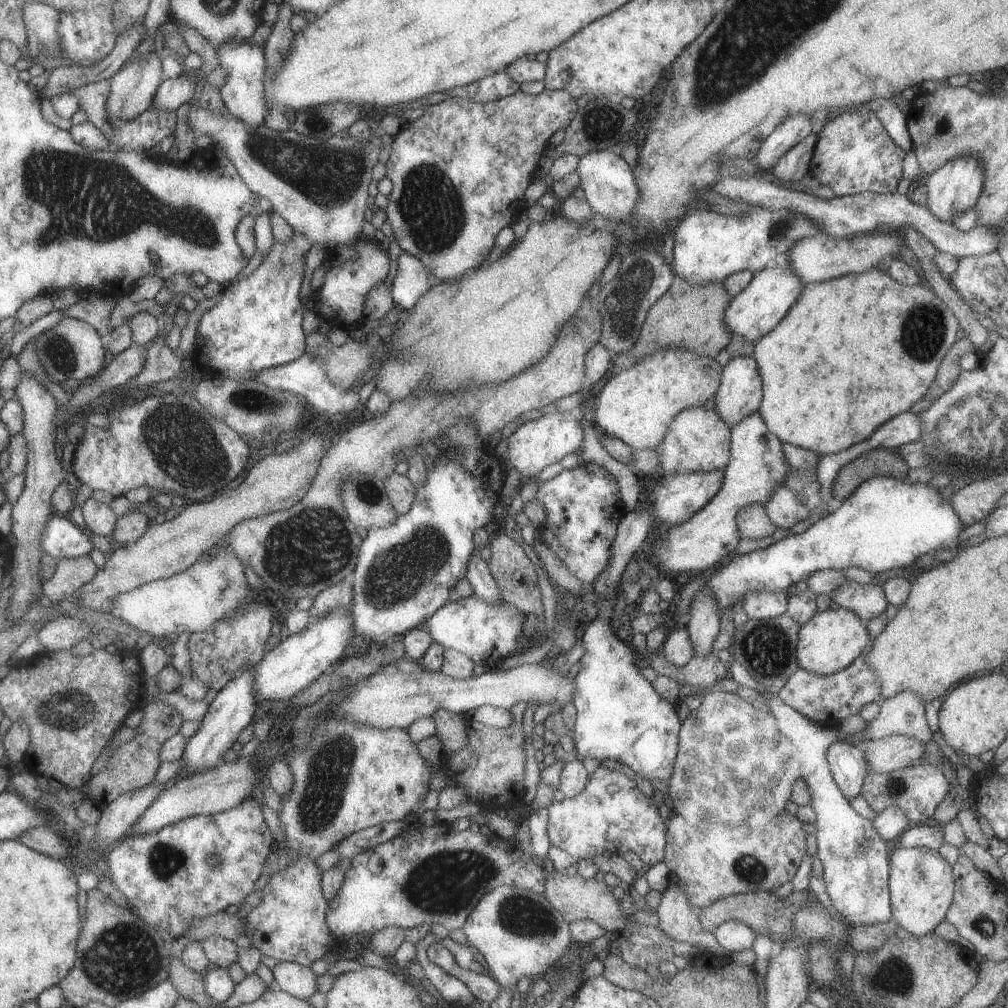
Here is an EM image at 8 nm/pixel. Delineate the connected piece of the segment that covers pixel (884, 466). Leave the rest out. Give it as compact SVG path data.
M873 449L842 466L832 484L831 496L845 500L863 481L871 477L906 478L908 466L892 449Z

